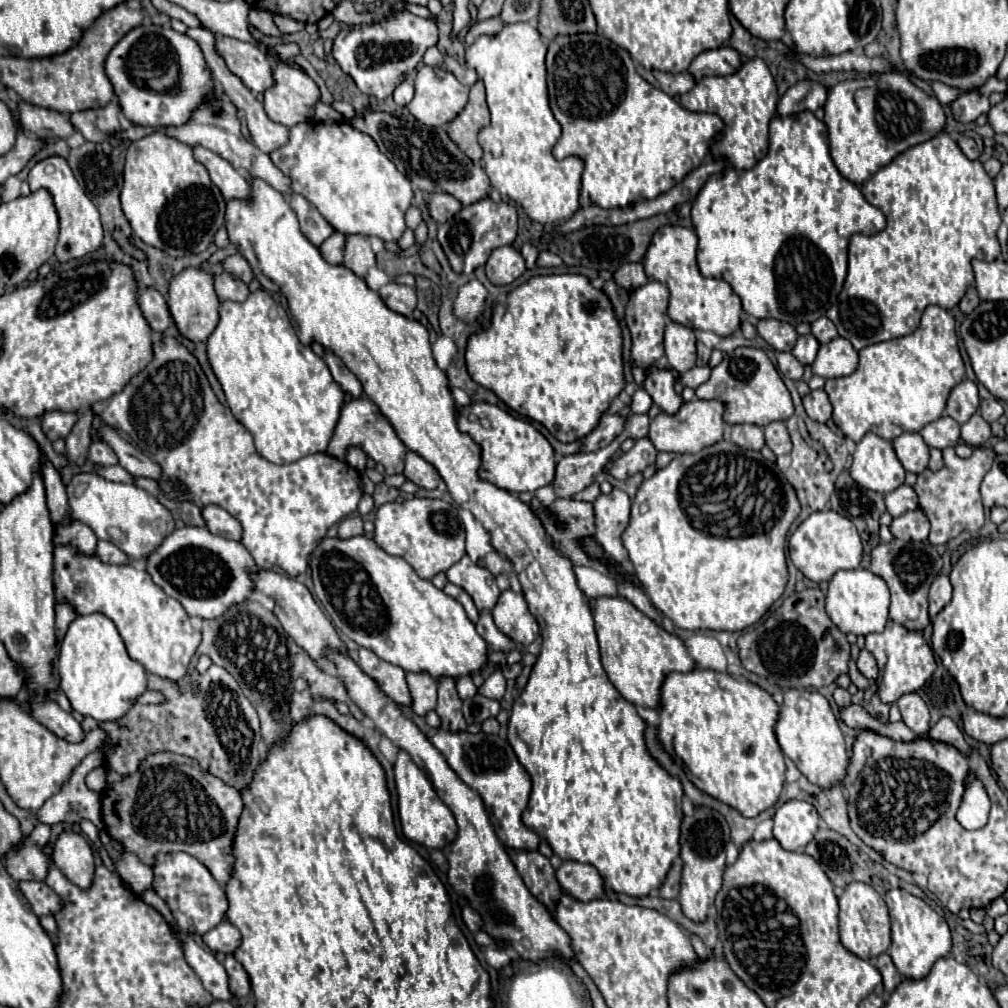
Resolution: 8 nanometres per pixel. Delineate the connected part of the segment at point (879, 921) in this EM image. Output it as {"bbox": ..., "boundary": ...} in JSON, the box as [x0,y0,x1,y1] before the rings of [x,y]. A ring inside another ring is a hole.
{"bbox":[838,882,890,960],"boundary":[[[850,882],[844,888],[844,894],[838,898],[840,902],[840,942],[846,950],[860,956],[862,960],[878,958],[882,952],[890,948],[890,916],[884,898],[864,882]]]}

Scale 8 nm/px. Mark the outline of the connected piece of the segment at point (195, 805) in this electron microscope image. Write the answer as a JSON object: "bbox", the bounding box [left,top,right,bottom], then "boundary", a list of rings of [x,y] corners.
{"bbox":[102,754,242,886],"boundary":[[[148,754],[134,774],[122,776],[120,782],[110,784],[102,790],[102,822],[112,840],[116,840],[126,852],[136,854],[144,864],[154,866],[154,858],[160,852],[186,852],[196,856],[212,876],[224,886],[232,872],[232,854],[230,846],[236,834],[236,824],[242,812],[240,792],[232,786],[226,786],[214,774],[204,772],[194,758],[186,758],[182,754]]]}

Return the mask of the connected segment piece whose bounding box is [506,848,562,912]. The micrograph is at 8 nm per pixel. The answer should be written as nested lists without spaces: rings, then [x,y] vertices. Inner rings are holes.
[[[506,848],[506,850],[508,850],[508,854],[510,854],[510,860],[514,862],[518,874],[520,874],[522,880],[526,882],[528,890],[530,890],[550,912],[554,912],[554,906],[556,906],[556,902],[558,902],[558,898],[560,898],[562,888],[560,888],[560,884],[558,884],[558,880],[556,880],[556,876],[554,876],[554,868],[552,868],[550,860],[548,860],[546,856],[542,856],[538,850],[510,850],[510,848]]]

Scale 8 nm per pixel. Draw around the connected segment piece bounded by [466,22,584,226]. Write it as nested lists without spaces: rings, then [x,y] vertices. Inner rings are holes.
[[[528,22],[506,24],[496,36],[480,36],[472,46],[466,48],[466,64],[470,64],[486,84],[488,108],[492,114],[490,126],[482,128],[478,134],[478,142],[484,150],[482,162],[484,170],[490,178],[492,188],[496,188],[502,196],[514,200],[524,208],[524,212],[542,226],[552,226],[562,220],[568,220],[580,208],[580,178],[584,170],[582,158],[564,158],[562,162],[552,156],[552,148],[560,138],[560,124],[552,116],[548,106],[546,92],[546,44],[540,40],[538,30]]]

